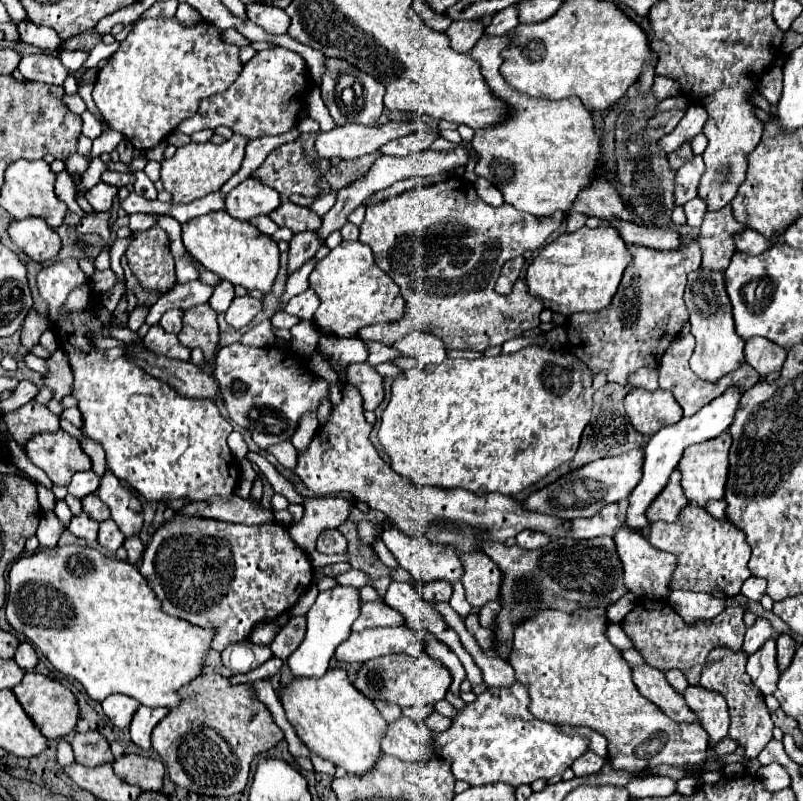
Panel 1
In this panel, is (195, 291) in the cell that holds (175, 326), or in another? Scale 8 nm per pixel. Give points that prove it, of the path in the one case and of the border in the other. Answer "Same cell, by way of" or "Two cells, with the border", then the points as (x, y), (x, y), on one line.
Two cells, with the border (159, 324), (161, 317), (167, 311), (170, 311), (171, 309), (183, 310)

